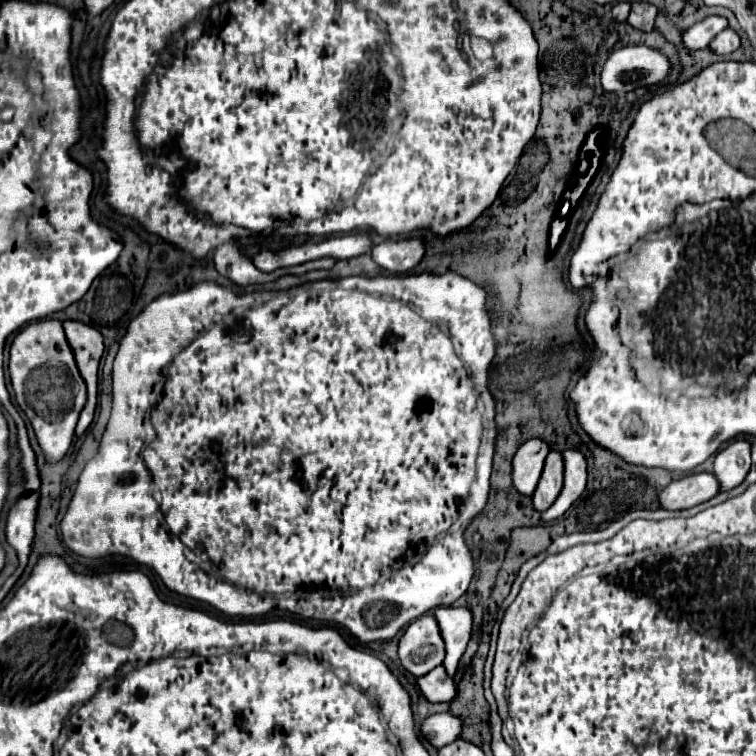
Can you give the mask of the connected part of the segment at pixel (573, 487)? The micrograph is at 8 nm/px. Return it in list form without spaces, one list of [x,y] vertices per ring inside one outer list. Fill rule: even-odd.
[[[564,450],[562,456],[566,462],[564,488],[562,488],[562,494],[556,498],[554,506],[550,506],[550,510],[542,514],[544,522],[560,518],[580,498],[580,494],[584,492],[586,482],[588,482],[588,472],[586,472],[588,464],[586,464],[584,454],[580,450]]]

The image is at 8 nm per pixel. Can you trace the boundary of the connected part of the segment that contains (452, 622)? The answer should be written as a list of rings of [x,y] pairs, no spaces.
[[[442,606],[442,608],[436,608],[434,616],[442,626],[442,638],[446,642],[444,666],[446,666],[446,672],[454,676],[458,662],[466,652],[466,646],[472,636],[472,610],[466,606],[460,606],[460,608]]]

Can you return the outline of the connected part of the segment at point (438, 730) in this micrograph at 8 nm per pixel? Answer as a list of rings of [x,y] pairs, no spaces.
[[[448,712],[448,714],[434,714],[434,716],[424,720],[422,734],[426,736],[426,740],[432,746],[442,748],[442,746],[448,746],[448,744],[452,744],[454,740],[460,738],[462,726],[464,726],[462,718],[454,716],[452,712]]]

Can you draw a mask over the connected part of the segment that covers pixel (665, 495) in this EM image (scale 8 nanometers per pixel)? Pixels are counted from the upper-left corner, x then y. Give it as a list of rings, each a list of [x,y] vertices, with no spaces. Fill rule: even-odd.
[[[714,472],[688,474],[664,488],[664,492],[660,494],[660,504],[662,508],[668,508],[668,510],[692,508],[696,504],[710,500],[718,492],[720,492],[720,482],[714,476]]]

